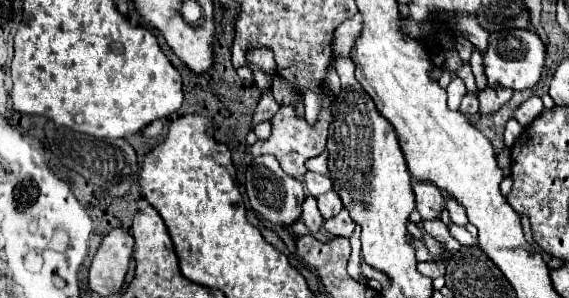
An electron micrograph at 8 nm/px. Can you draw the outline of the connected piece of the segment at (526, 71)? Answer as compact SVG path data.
M502 29L490 33L488 51L484 53L484 67L488 85L502 85L510 89L528 89L534 87L544 71L544 57L546 57L546 45L540 41L540 37L528 29Z

